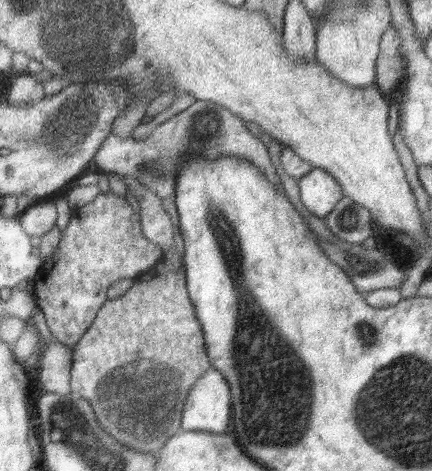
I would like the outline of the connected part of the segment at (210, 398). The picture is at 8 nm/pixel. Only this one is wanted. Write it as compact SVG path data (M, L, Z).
M212 367L196 384L186 404L184 427L188 431L226 433L234 419L232 384Z

